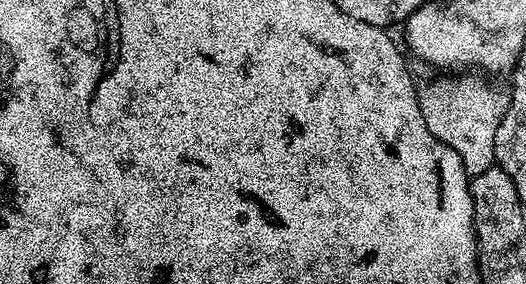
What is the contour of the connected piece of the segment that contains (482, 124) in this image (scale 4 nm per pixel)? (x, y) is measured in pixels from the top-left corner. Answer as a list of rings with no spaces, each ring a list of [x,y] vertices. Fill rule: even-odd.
[[[456,74],[453,80],[436,80],[432,84],[432,96],[420,97],[420,110],[424,121],[434,134],[446,146],[450,146],[462,158],[464,169],[469,177],[482,174],[482,170],[494,167],[494,134],[502,122],[510,99],[507,91],[499,92],[488,84],[483,84],[474,74]]]

